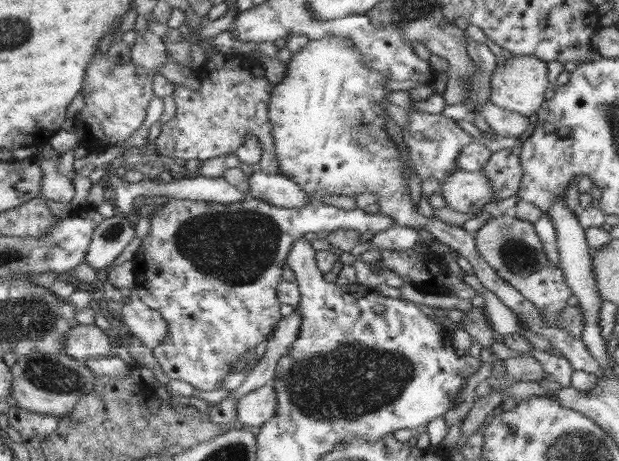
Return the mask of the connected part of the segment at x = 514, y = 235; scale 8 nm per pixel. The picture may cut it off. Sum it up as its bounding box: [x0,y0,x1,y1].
[475,215,572,326]

